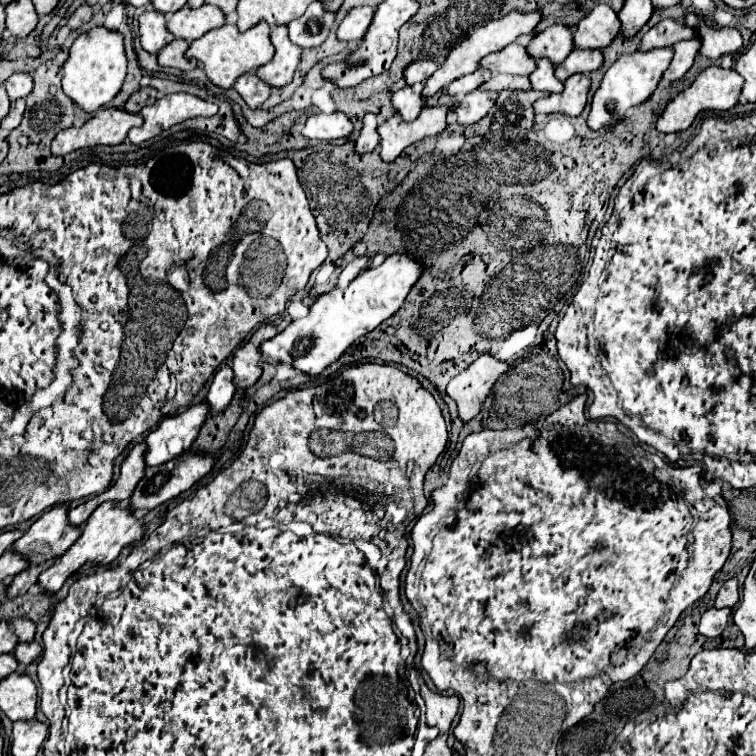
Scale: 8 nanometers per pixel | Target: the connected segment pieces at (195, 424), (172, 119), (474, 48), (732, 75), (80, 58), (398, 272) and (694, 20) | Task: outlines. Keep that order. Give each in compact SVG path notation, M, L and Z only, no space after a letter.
M201 402L181 414L165 416L147 436L147 452L143 456L145 466L165 464L189 450L199 434L199 428L207 420L207 412L207 404Z
M185 92L167 94L159 98L155 104L145 106L141 110L145 122L141 128L131 128L129 140L133 144L141 144L183 120L197 118L197 116L213 116L215 112L217 112L217 104L205 102L199 96L185 94Z
M509 12L507 16L497 18L497 20L489 20L489 22L483 24L481 28L473 30L473 34L471 34L469 38L465 38L461 44L457 44L457 46L449 52L447 60L443 62L443 66L437 68L435 74L425 82L423 96L429 98L429 96L433 96L437 90L445 88L449 82L453 82L453 80L457 80L457 78L461 78L461 76L465 76L465 74L475 72L477 66L479 66L479 60L481 60L483 56L505 48L507 44L511 44L511 42L513 42L517 36L521 36L521 34L531 34L533 28L537 26L537 22L539 22L539 12L531 12L531 14L525 14L525 12Z
M709 66L707 70L703 70L695 78L695 82L689 88L679 92L677 98L667 104L665 112L657 120L657 130L663 132L663 134L683 132L693 124L695 116L703 110L729 110L729 108L733 108L739 102L741 86L743 86L743 80L735 70L727 70L727 68L721 68L721 66Z
M95 26L89 32L79 34L69 50L69 58L63 66L63 92L85 112L95 112L97 108L109 104L121 90L127 74L127 58L123 46L123 34L109 30L105 26Z
M393 254L389 256L381 266L377 268L367 268L363 270L351 284L347 290L333 290L333 292L327 292L327 294L321 294L317 298L317 302L309 308L309 314L305 318L299 318L299 320L293 320L283 332L279 332L275 338L263 342L259 346L259 354L265 356L267 360L271 362L277 362L277 364L289 364L291 368L297 368L301 370L303 374L307 376L317 376L321 374L331 362L335 362L357 338L369 334L371 330L375 330L383 320L387 320L389 316L393 316L401 306L403 306L403 300L407 296L407 292L411 290L411 286L419 280L419 274L421 272L421 264L409 256L403 256L403 254Z
M687 14L685 16L685 24L689 28L695 28L699 32L699 38L701 38L701 48L699 48L699 54L711 58L711 60L717 60L725 54L735 54L743 40L739 36L739 32L735 28L711 28L711 26L705 26L699 22L699 18L695 14Z

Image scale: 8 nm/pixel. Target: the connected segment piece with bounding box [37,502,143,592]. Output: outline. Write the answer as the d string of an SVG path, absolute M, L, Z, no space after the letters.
M103 502L89 516L89 520L83 526L83 532L77 538L77 542L49 570L45 570L39 576L37 584L41 586L41 592L59 592L61 586L65 584L65 580L69 576L77 574L85 566L93 566L93 564L95 566L107 566L107 564L111 564L127 544L141 540L141 536L143 536L143 522L141 520L137 520L127 508L113 506L111 502Z

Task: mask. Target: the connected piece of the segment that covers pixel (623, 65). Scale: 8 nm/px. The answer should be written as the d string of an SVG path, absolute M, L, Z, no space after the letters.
M657 48L657 50L647 50L647 52L637 50L633 54L617 58L611 64L611 68L605 72L597 92L593 94L591 112L587 116L587 126L591 130L601 130L601 128L613 126L613 124L617 124L623 118L623 114L631 106L647 100L653 94L661 74L667 70L671 58L673 58L673 50L671 48Z

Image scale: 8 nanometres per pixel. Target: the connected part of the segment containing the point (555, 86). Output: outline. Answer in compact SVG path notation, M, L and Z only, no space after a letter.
M539 58L535 72L529 76L533 90L561 92L561 90L563 90L563 82L559 82L559 80L553 76L553 70L555 70L555 64L551 64L547 58Z

